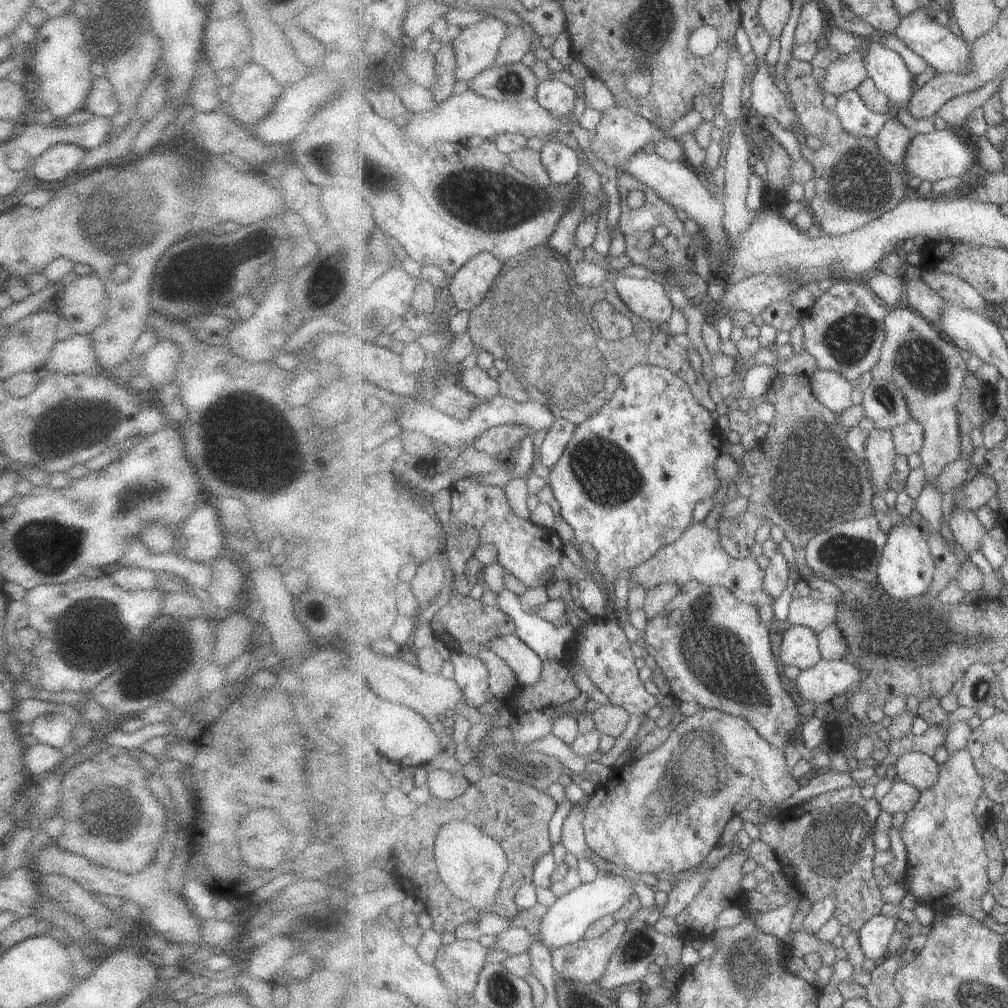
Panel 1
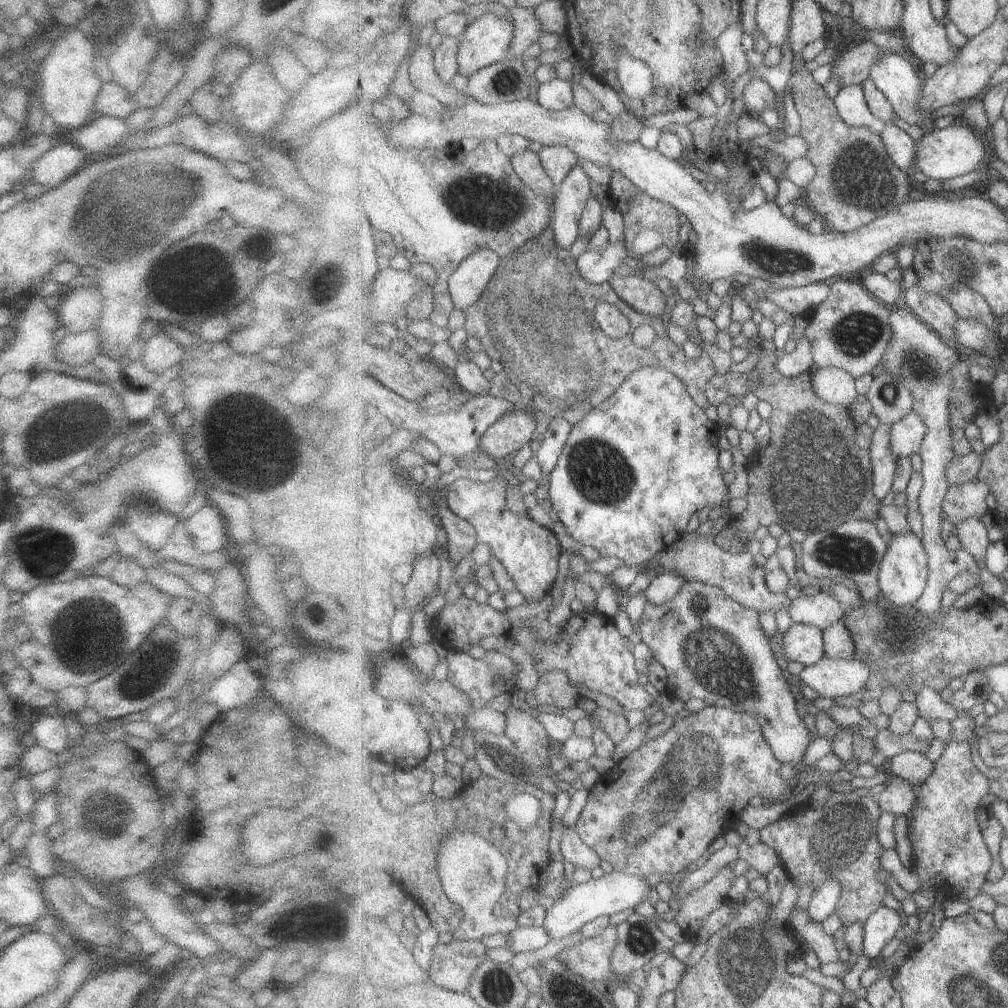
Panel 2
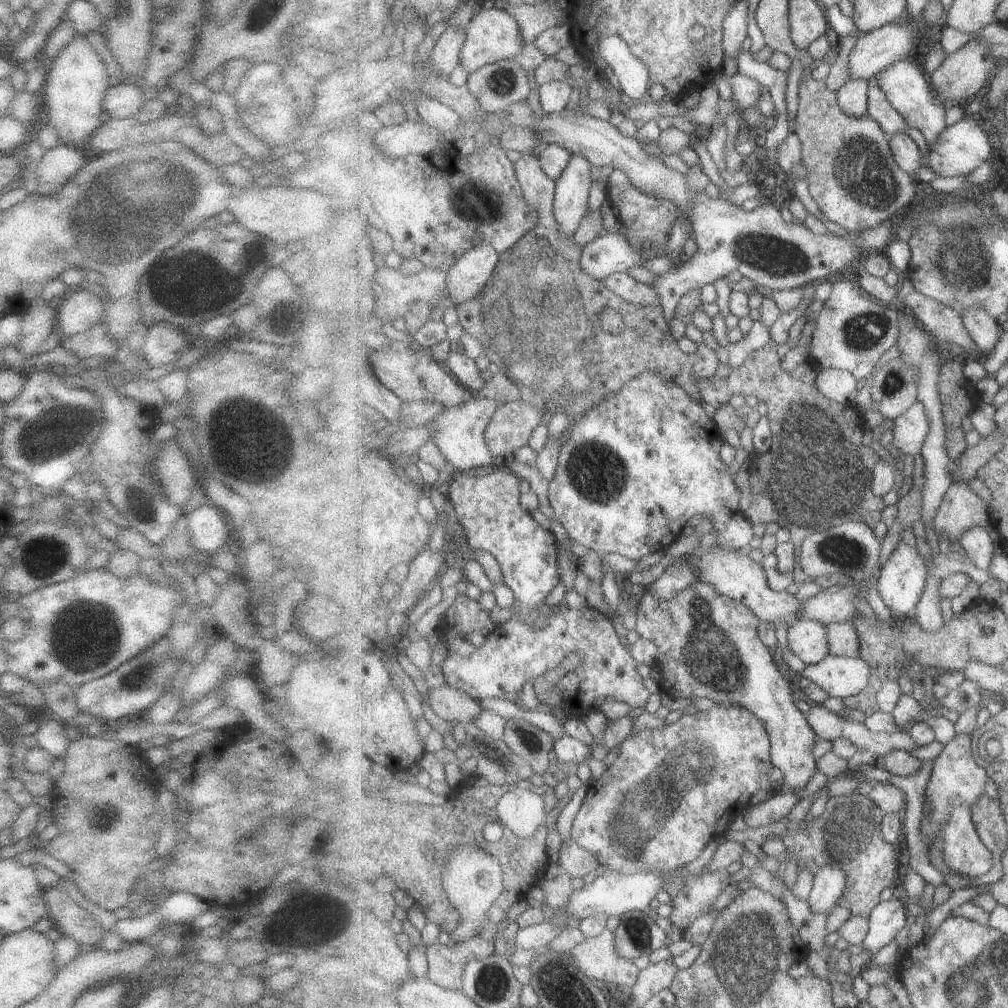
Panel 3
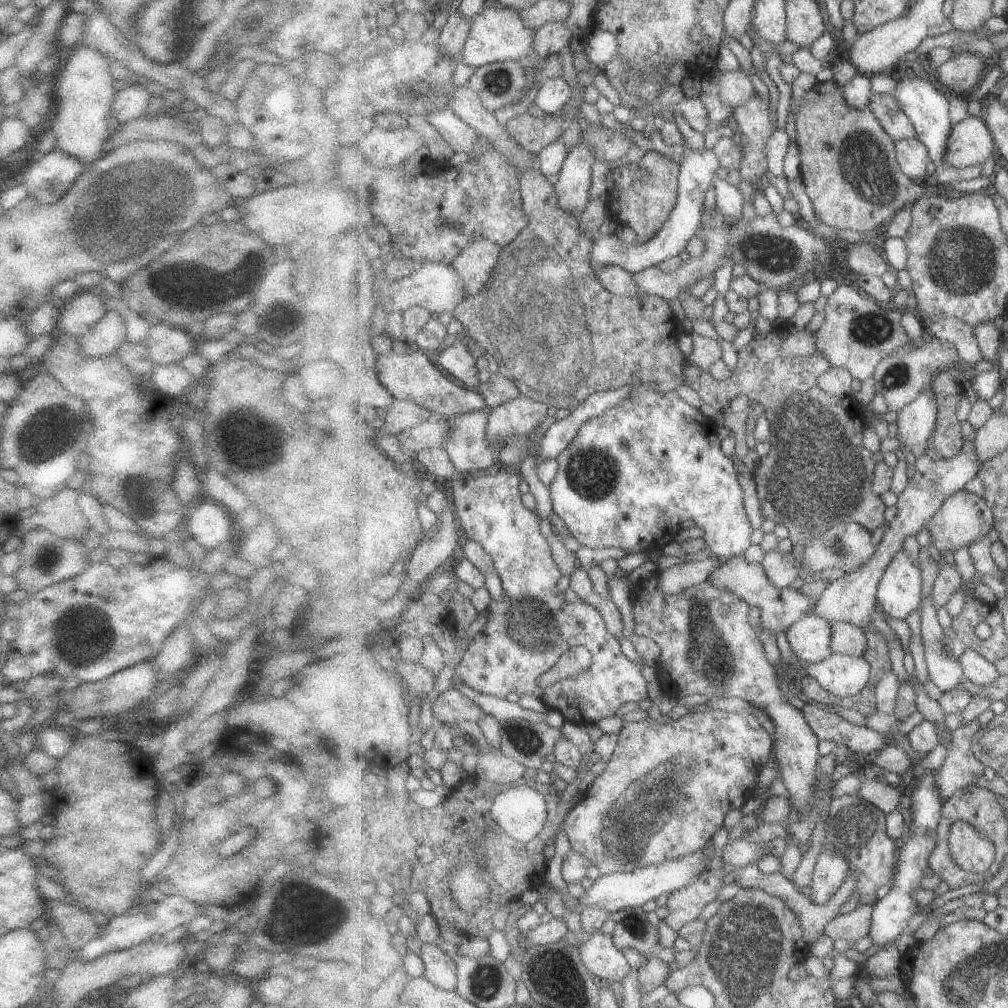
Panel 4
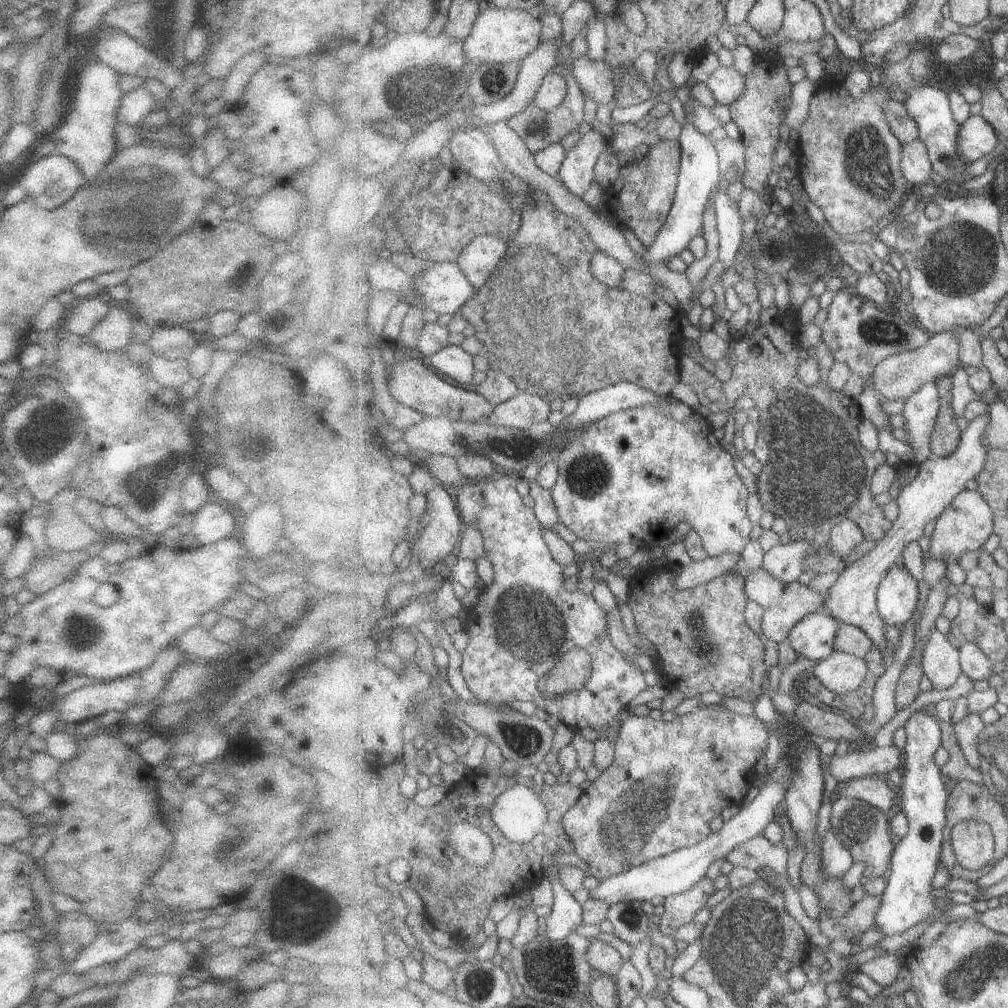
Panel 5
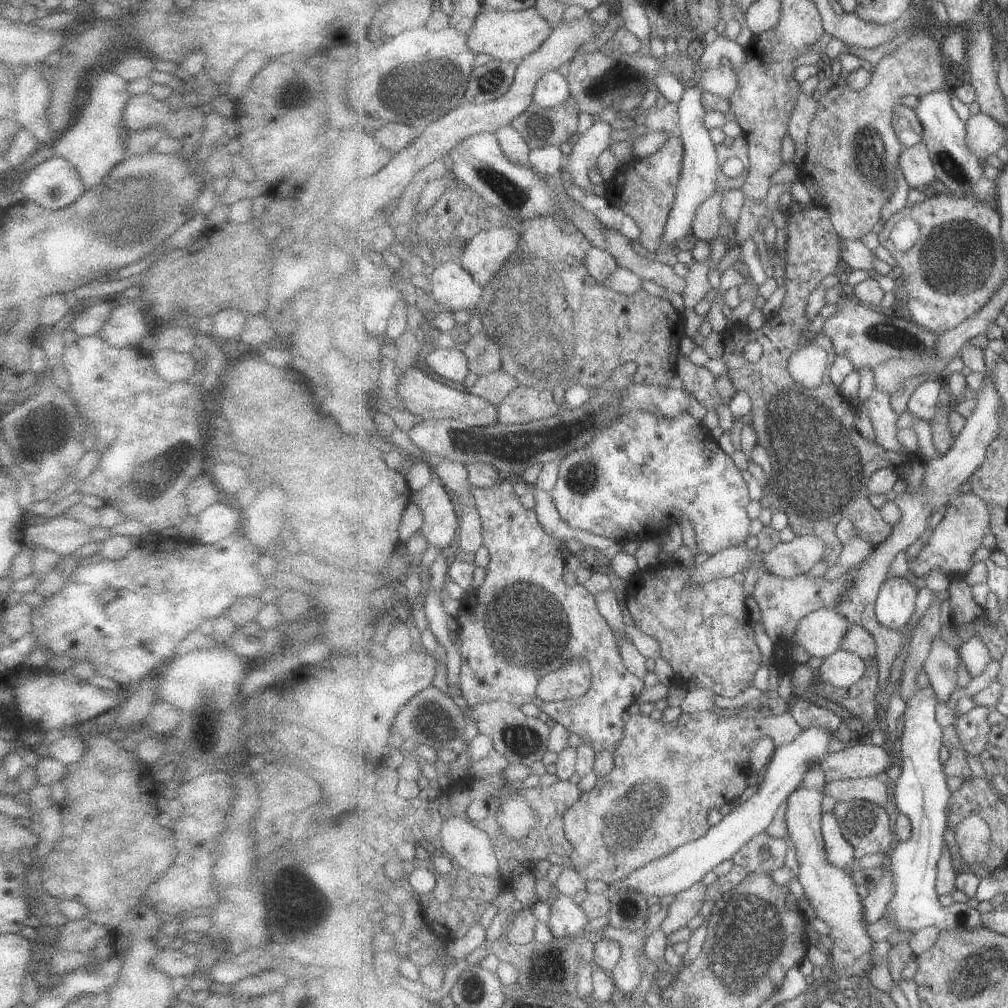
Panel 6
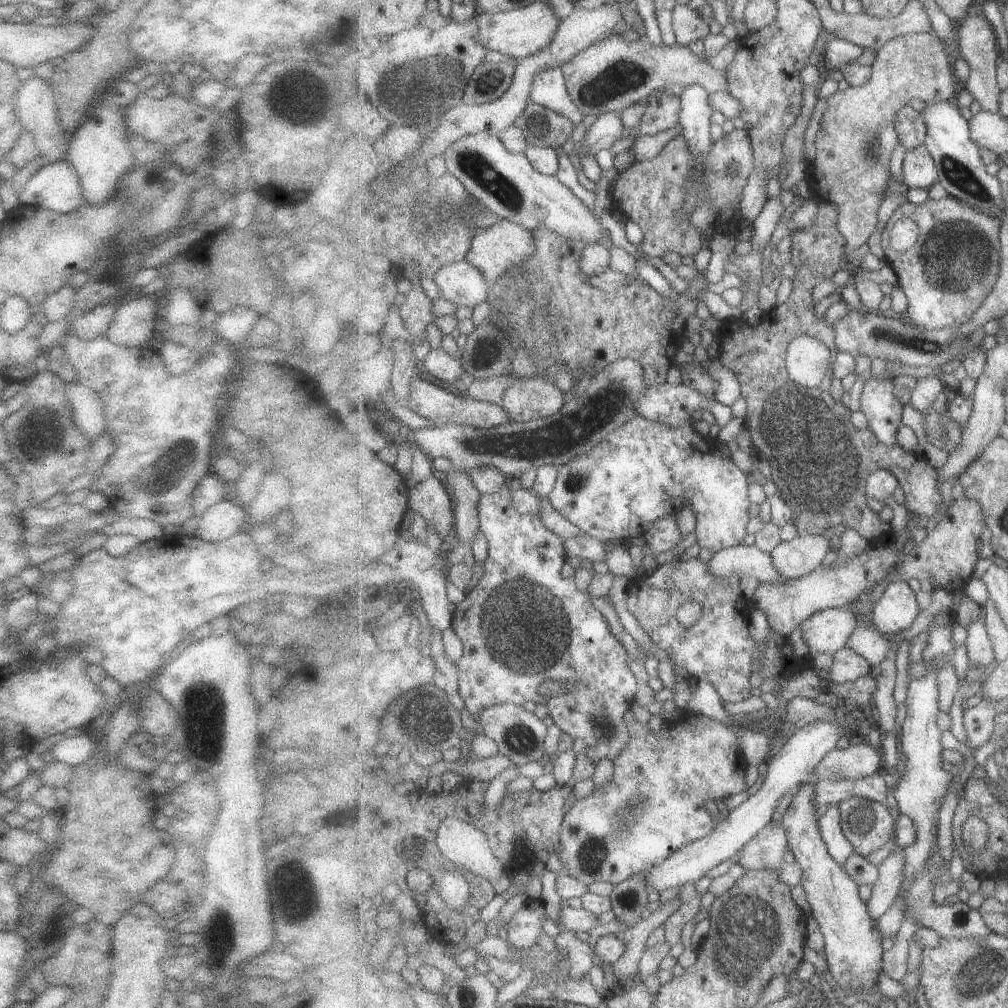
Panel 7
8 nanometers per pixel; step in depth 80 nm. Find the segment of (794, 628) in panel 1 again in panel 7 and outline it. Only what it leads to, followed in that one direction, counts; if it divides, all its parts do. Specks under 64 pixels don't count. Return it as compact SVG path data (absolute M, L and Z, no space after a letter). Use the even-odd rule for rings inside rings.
M847 606L831 607L816 612L815 615L805 619L800 624L801 637L804 642L813 650L813 654L827 652L834 655L837 651L846 647L849 637L861 624L860 618Z

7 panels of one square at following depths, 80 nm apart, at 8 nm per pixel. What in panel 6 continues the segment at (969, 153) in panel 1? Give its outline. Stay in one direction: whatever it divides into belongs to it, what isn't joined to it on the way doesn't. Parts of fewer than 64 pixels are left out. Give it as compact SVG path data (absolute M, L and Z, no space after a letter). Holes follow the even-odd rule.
M979 112L966 124L968 146L979 160L995 154L1007 140L1006 127L991 115Z

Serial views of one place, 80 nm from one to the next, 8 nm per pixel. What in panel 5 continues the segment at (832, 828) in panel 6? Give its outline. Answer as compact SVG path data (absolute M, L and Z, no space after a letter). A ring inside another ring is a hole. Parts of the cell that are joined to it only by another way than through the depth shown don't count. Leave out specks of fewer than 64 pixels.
M831 826L822 844L821 862L822 871L828 877L838 879L856 863L852 852L837 838Z

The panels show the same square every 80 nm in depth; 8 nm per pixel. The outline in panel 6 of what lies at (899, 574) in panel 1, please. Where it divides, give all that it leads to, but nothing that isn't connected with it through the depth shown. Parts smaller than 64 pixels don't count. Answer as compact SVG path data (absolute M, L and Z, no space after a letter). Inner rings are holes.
M905 577L888 578L876 600L879 622L890 629L901 630L916 612L919 590Z

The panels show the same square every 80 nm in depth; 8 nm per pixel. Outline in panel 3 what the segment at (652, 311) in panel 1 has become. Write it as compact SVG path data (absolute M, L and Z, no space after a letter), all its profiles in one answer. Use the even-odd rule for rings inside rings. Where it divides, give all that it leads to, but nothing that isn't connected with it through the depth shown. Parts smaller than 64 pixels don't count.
M623 271L610 274L603 279L603 282L609 290L612 290L626 302L642 305L657 305L662 302L659 291L656 291L653 285L634 280Z

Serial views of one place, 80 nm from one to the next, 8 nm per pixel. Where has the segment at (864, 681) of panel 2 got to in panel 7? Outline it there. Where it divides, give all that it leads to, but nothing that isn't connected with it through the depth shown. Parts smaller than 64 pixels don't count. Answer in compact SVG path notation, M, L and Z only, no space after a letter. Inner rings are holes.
M846 646L833 655L832 665L823 676L837 684L853 683L868 675L872 666L864 656Z

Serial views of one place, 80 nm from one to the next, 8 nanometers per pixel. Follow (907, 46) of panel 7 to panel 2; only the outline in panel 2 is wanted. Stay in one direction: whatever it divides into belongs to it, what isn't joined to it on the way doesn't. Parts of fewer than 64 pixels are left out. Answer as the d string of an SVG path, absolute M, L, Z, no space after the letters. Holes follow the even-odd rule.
M805 66L797 67L792 74L789 87L794 95L794 104L800 116L800 135L808 146L805 158L816 170L804 193L807 194L806 202L811 204L814 212L822 217L824 227L839 233L857 231L889 215L889 212L896 211L901 204L909 202L909 199L916 195L910 171L903 171L897 167L893 158L889 156L888 149L885 148L881 132L874 131L871 127L853 127L846 124L838 112L836 100L825 94L823 86L814 80L812 72L809 72Z

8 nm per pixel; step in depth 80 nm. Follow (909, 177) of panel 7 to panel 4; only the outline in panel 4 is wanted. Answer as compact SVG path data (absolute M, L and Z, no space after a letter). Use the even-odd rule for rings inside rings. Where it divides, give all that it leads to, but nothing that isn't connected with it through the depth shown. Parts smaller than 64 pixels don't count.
M918 137L896 141L896 151L902 171L913 180L927 183L925 164L929 158L928 148Z

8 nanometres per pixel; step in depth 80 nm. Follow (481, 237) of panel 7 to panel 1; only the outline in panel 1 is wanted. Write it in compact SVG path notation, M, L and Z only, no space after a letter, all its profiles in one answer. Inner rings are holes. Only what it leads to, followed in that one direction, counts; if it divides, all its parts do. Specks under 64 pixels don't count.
M481 252L450 278L449 288L459 310L472 311L484 302L504 263L491 252Z

